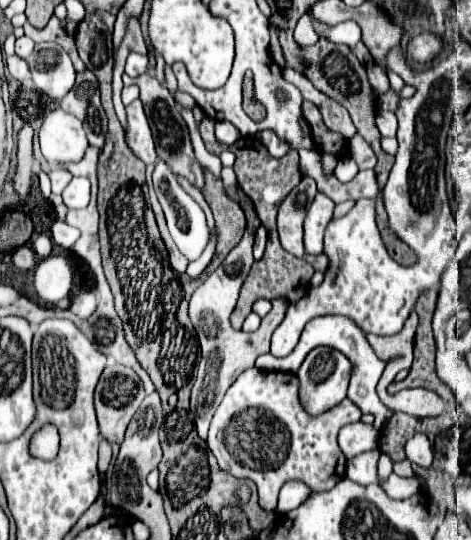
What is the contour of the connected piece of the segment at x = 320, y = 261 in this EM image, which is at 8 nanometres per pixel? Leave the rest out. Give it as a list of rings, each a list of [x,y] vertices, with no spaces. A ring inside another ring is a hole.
[[[304,178],[282,202],[280,210],[278,210],[278,232],[280,232],[280,242],[282,248],[290,254],[294,254],[296,258],[306,258],[314,270],[324,272],[328,266],[328,258],[324,254],[320,256],[310,256],[304,250],[304,232],[302,232],[302,224],[306,218],[306,206],[310,204],[310,200],[316,194],[316,182],[314,178]]]

